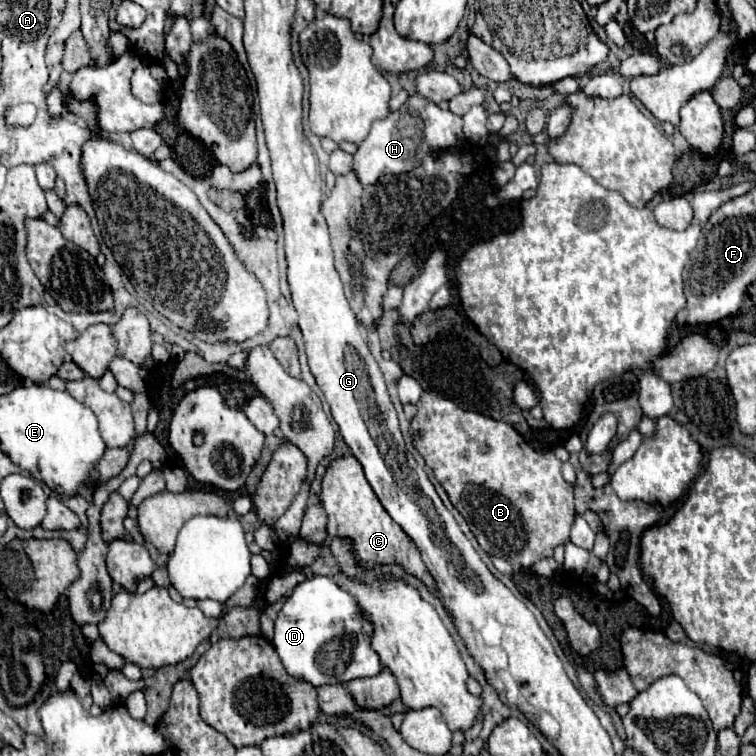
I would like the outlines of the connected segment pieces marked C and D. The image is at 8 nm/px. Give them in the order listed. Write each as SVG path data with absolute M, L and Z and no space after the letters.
M342 456L330 462L322 478L320 502L328 514L328 534L350 538L354 544L354 552L362 564L402 564L408 574L418 576L430 590L436 590L434 578L426 570L414 540L382 508L380 500L376 498L364 476L362 464L354 456Z
M312 576L294 588L274 620L272 646L290 676L310 684L344 684L354 678L376 676L380 658L370 648L372 624L358 612L354 598L328 576Z

